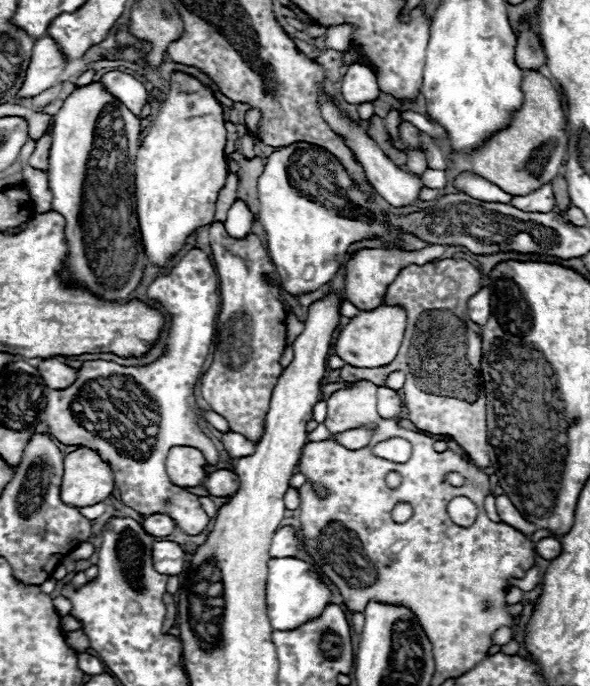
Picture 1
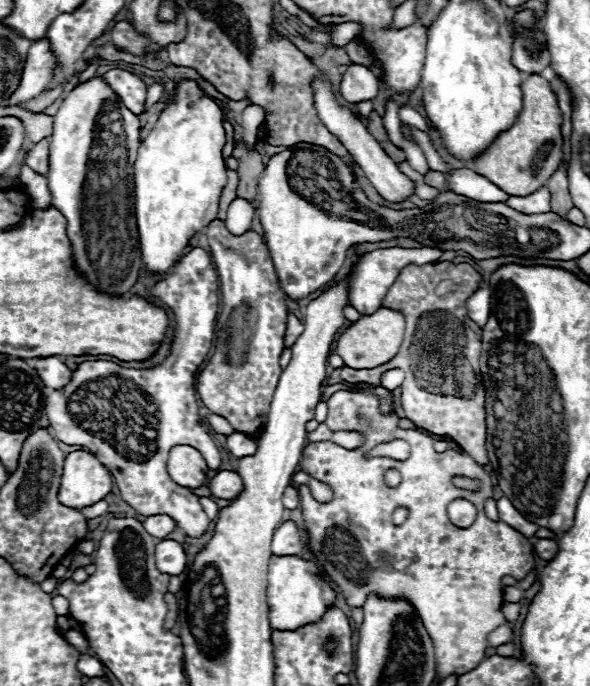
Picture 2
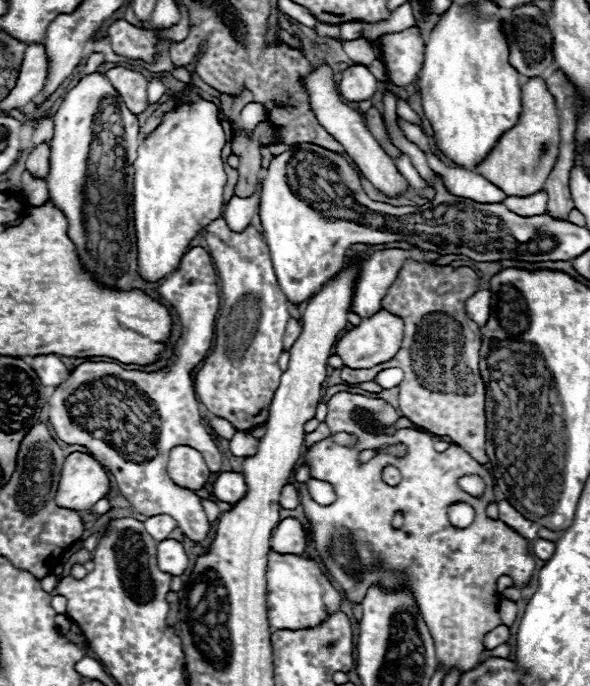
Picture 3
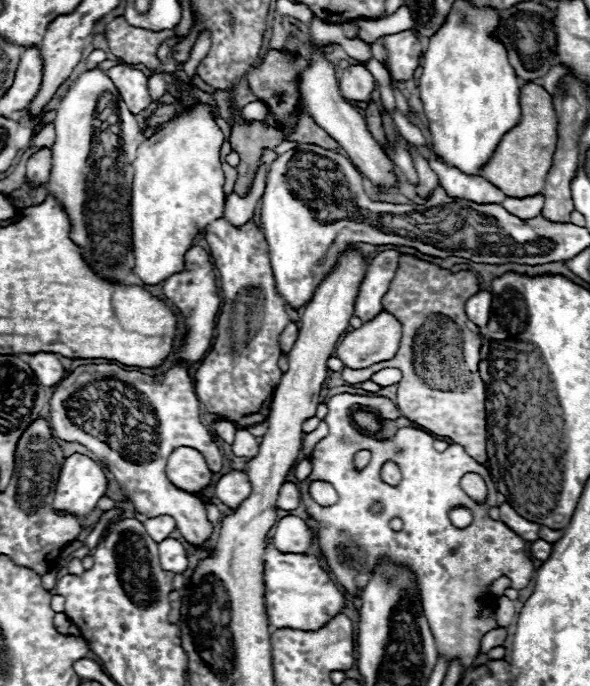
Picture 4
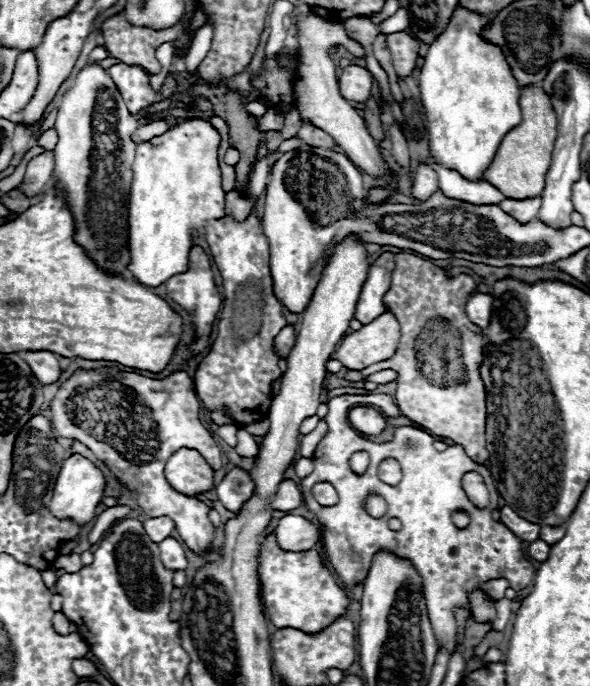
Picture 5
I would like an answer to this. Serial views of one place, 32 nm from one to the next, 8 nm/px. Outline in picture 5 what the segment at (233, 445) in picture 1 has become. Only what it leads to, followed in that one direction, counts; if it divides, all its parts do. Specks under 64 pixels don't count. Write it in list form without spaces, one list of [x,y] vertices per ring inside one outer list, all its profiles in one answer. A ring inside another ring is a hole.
[[[244,428],[238,430],[238,446],[236,446],[236,452],[238,452],[240,456],[246,456],[246,458],[254,458],[254,456],[258,456],[258,452],[260,452],[260,448],[258,448],[258,444],[254,442],[252,434],[248,434]]]

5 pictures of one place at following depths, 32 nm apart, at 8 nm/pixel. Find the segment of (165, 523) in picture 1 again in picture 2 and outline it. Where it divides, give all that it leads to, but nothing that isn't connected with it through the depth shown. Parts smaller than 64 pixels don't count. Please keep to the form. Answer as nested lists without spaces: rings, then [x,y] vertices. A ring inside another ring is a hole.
[[[156,514],[156,516],[148,516],[144,520],[144,528],[150,536],[154,536],[158,540],[164,540],[176,528],[176,522],[166,514]]]

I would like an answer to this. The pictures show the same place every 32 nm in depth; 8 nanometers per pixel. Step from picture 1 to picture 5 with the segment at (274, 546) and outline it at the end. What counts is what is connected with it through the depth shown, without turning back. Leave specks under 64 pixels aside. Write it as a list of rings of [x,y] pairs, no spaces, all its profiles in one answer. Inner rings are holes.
[[[286,514],[276,526],[278,544],[284,550],[310,550],[320,542],[320,530],[304,516]]]

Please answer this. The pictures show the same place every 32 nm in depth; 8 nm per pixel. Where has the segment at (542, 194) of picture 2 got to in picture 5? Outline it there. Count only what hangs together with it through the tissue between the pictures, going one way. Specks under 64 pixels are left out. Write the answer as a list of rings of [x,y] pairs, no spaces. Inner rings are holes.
[[[532,198],[532,200],[502,200],[500,202],[500,208],[510,216],[514,218],[516,222],[520,224],[528,224],[530,220],[536,218],[536,212],[540,208],[542,200],[540,198]]]

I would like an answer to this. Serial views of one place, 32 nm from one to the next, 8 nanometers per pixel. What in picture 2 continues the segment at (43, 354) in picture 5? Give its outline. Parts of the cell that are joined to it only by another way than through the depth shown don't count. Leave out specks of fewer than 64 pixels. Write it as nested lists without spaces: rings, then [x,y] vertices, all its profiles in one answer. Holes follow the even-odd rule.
[[[58,356],[32,358],[32,360],[26,360],[26,362],[32,364],[32,368],[36,368],[36,372],[40,376],[40,380],[44,382],[44,386],[50,386],[54,390],[62,388],[72,378],[72,370],[66,368],[66,364],[58,360]]]

